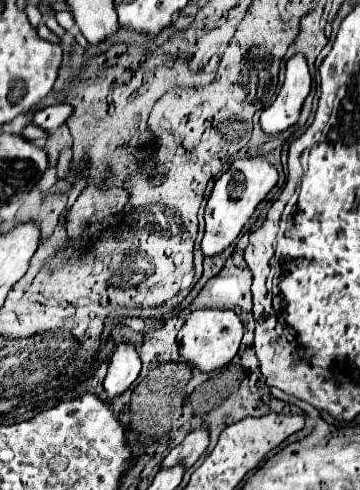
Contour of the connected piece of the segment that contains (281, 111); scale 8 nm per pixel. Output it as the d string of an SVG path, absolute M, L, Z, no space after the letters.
M303 54L287 60L285 82L275 102L261 112L261 128L267 136L281 134L299 122L301 106L311 90L311 76Z

